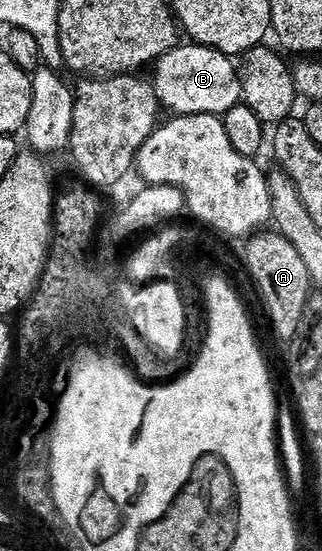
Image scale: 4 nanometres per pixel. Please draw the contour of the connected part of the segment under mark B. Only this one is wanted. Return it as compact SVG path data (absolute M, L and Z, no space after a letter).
M181 43L177 48L172 49L167 55L159 58L155 62L157 74L151 77L151 84L157 90L157 99L166 110L170 109L170 114L190 117L200 113L212 113L214 115L224 115L242 104L241 79L238 66L234 58L228 57L226 53L220 53L214 49L209 49L205 45L196 43Z

